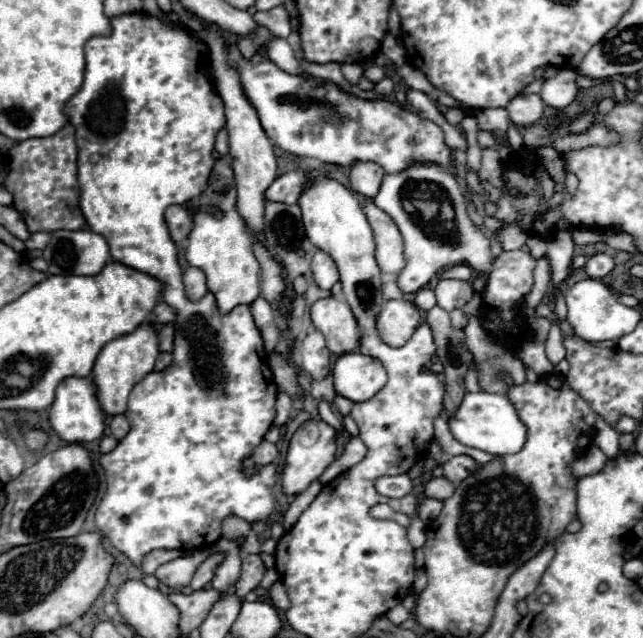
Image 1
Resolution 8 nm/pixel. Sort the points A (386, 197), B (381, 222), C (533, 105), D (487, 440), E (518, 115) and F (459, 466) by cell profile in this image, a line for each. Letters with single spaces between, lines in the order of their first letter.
A
B
C E
D
F

